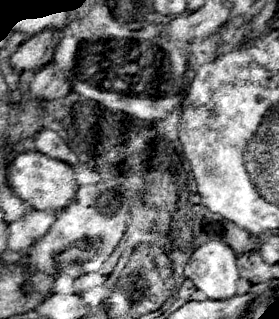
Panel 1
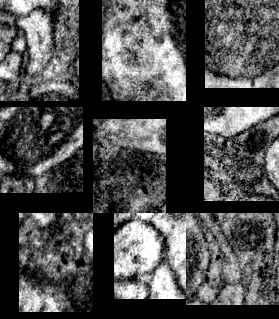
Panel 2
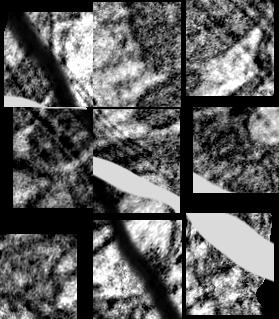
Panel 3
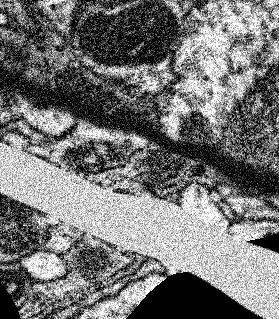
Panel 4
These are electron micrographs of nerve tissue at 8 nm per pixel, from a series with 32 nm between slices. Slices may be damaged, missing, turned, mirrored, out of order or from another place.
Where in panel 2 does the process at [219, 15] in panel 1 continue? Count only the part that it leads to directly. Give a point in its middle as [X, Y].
[39, 26]

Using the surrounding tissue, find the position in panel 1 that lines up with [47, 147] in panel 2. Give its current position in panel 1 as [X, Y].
[106, 83]

